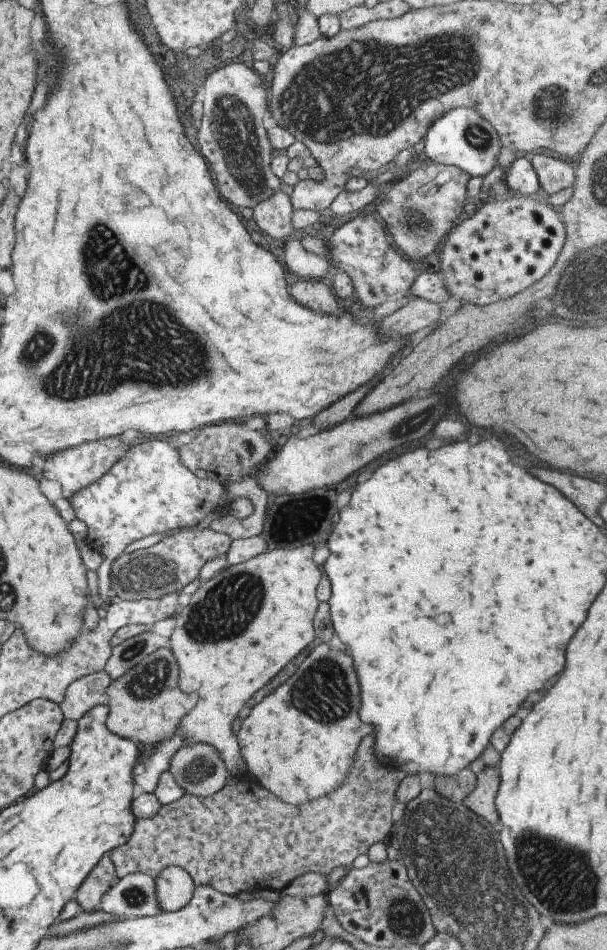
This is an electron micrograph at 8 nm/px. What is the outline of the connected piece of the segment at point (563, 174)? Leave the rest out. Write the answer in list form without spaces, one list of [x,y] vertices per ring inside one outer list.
[[[529,154],[529,160],[538,178],[539,186],[547,194],[573,186],[574,171],[570,164],[543,154]]]

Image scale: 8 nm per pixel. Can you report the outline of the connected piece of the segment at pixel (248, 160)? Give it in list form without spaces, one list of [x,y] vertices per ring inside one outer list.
[[[243,63],[221,65],[205,77],[202,86],[202,117],[195,134],[199,154],[203,148],[213,178],[217,166],[217,180],[227,182],[227,192],[221,192],[221,198],[239,210],[253,210],[281,186],[280,179],[270,169],[272,148],[263,129],[263,117],[268,113],[267,89],[255,70]]]

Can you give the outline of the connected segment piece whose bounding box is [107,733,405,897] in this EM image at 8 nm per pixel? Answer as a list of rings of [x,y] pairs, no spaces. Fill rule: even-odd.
[[[372,733],[365,735],[357,745],[345,778],[340,787],[325,796],[296,805],[283,804],[276,796],[259,788],[251,776],[227,774],[222,787],[211,796],[194,797],[183,795],[166,805],[160,805],[155,816],[137,819],[131,836],[124,845],[107,854],[114,864],[114,876],[142,872],[153,878],[164,866],[181,867],[189,876],[195,888],[209,885],[221,894],[237,896],[240,892],[269,889],[281,892],[282,888],[298,876],[315,873],[327,875],[333,868],[351,870],[352,862],[359,854],[366,854],[375,843],[385,843],[391,826],[391,808],[396,803],[394,794],[405,773],[400,769],[379,765],[372,749]]]

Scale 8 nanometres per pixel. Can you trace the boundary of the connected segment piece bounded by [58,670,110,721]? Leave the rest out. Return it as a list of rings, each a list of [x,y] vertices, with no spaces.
[[[104,670],[74,680],[58,704],[62,717],[78,721],[93,706],[105,704],[108,700],[105,692],[109,683],[110,678]]]

